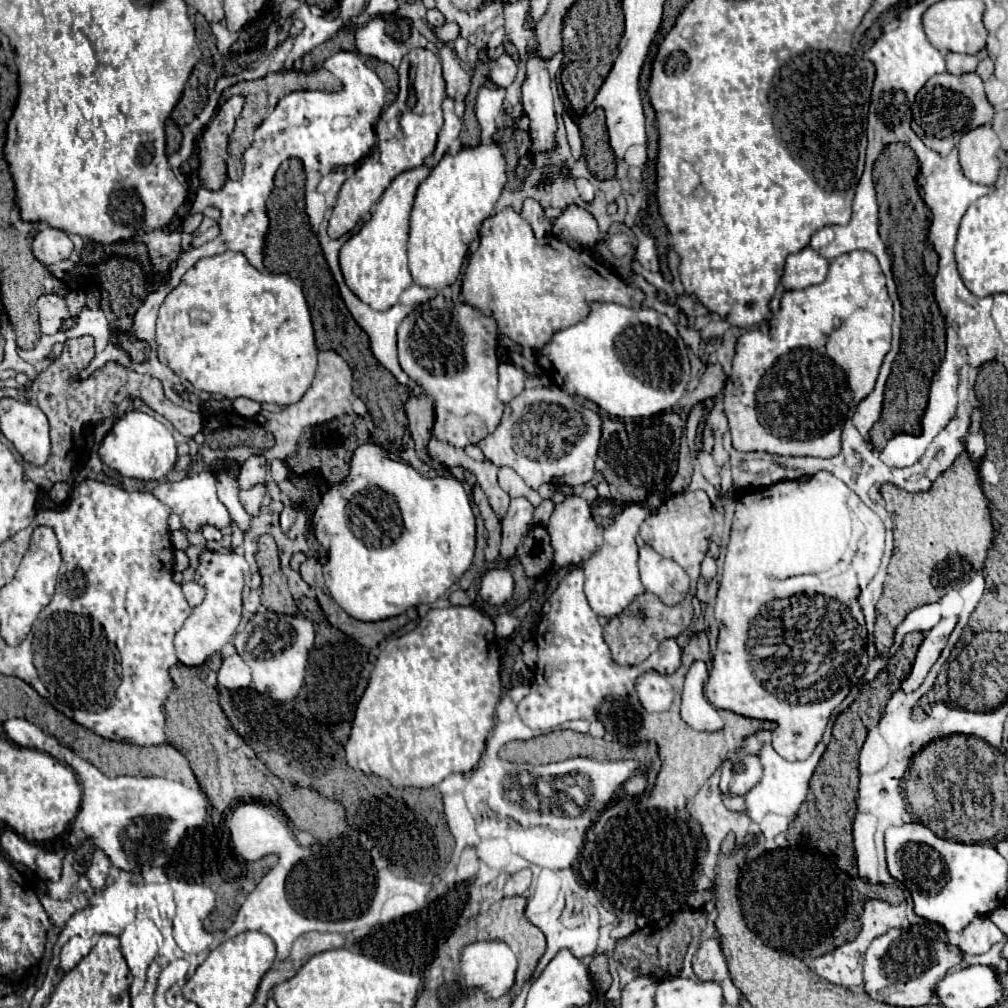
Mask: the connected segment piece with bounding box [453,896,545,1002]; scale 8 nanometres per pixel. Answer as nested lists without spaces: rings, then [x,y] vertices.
[[[513,896],[513,898],[503,898],[499,902],[495,902],[485,914],[479,914],[475,918],[469,920],[467,928],[457,932],[453,936],[453,942],[463,942],[463,946],[471,944],[471,942],[481,942],[481,940],[503,940],[509,944],[509,948],[515,952],[517,960],[519,960],[519,968],[517,968],[517,978],[515,978],[515,986],[503,994],[501,998],[493,998],[493,1002],[511,1002],[517,992],[521,990],[521,986],[531,978],[539,958],[545,952],[545,936],[539,928],[535,928],[527,918],[525,918],[525,906],[527,906],[527,898],[523,896]]]

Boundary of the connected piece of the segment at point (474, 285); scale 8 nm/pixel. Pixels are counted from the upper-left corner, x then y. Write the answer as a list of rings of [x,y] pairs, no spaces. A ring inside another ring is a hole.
[[[505,208],[481,224],[479,248],[469,258],[461,292],[467,304],[495,316],[501,334],[533,350],[545,346],[555,332],[583,320],[593,300],[639,308],[645,298],[607,266],[601,264],[599,270],[599,262],[587,252],[577,252],[567,244],[561,244],[561,250],[541,246],[513,208]]]

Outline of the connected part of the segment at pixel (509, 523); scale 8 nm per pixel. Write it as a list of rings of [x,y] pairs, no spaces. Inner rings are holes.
[[[515,498],[509,504],[507,516],[503,518],[503,542],[501,556],[511,558],[521,544],[523,536],[533,526],[533,506],[527,498]]]

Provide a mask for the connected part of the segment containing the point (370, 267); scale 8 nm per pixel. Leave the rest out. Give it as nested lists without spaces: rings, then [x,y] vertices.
[[[419,166],[407,172],[401,172],[389,188],[383,192],[381,200],[375,204],[371,220],[353,234],[339,252],[341,272],[349,290],[369,304],[373,310],[383,312],[399,302],[399,296],[405,288],[413,284],[413,278],[407,268],[407,234],[409,234],[409,212],[415,200],[417,186],[427,178],[429,168]]]

